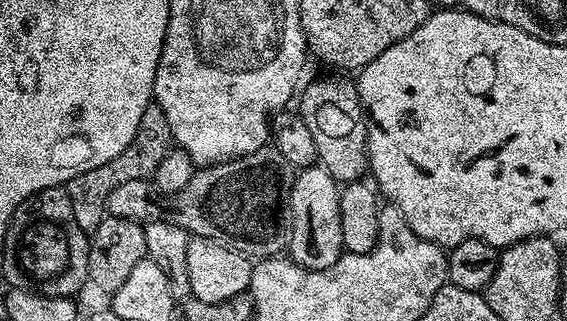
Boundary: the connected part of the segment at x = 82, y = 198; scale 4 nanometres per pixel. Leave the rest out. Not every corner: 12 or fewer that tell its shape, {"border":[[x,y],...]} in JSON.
{"border":[[143,111],[118,157],[69,181],[71,211],[90,235],[127,179],[152,178],[174,145],[167,115]]}

